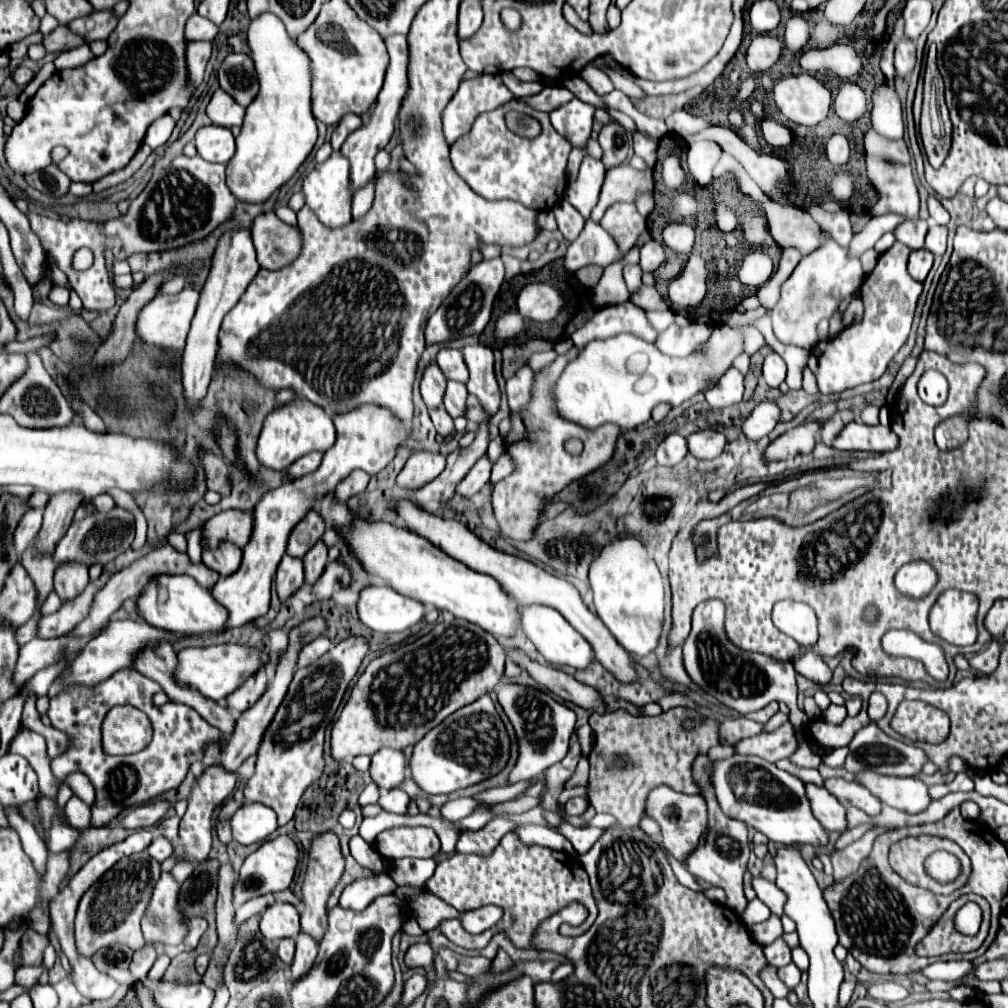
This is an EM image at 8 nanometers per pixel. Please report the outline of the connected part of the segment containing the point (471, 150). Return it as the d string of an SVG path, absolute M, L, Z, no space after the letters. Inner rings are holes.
M511 100L497 110L483 112L475 120L469 134L451 146L451 162L455 172L469 184L469 188L485 200L507 198L533 210L551 210L563 198L567 186L565 168L571 150L573 146L551 126L549 114L537 112L523 102ZM509 110L517 110L539 120L541 134L537 138L525 138L511 132L505 122L505 114Z

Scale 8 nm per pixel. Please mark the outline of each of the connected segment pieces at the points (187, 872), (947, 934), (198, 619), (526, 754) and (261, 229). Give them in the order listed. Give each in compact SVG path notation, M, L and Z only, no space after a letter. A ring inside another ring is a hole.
M183 861L175 865L170 872L181 885L189 876L191 876L194 868L195 862Z
M965 894L957 902L953 902L949 910L945 910L939 922L931 928L931 932L921 940L921 944L917 944L917 954L921 957L937 957L949 952L977 950L983 944L987 930L989 930L989 904L977 894ZM965 902L977 902L983 908L981 930L975 936L963 936L953 926L953 916Z
M161 574L149 582L149 586L145 588L145 592L139 596L137 600L139 606L139 616L149 622L155 628L167 630L167 632L177 632L177 634L185 634L185 636L201 636L201 634L221 634L225 632L227 626L227 616L229 612L211 596L211 592L207 588L201 588L195 578L189 576L169 576L169 574Z
M515 682L501 684L497 696L499 696L499 704L503 706L505 714L511 718L511 724L515 726L515 732L519 738L519 760L511 772L511 782L535 778L537 774L545 772L549 766L565 758L567 748L569 748L569 738L575 730L573 710L559 704L549 694L537 688L515 684Z
M275 212L261 214L251 226L257 262L261 268L279 270L293 262L301 252L301 234L297 228L283 224Z

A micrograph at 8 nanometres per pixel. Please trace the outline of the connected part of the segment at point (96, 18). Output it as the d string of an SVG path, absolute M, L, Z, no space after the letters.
M95 10L89 16L75 18L73 22L69 22L69 30L81 36L85 44L91 44L93 40L107 40L107 36L113 32L115 26L117 26L117 18L113 16L111 10L101 10L101 12Z

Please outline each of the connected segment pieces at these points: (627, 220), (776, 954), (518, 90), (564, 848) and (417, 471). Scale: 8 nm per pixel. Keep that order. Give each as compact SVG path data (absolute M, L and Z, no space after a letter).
M617 202L605 212L601 226L617 240L621 250L629 252L637 236L647 228L647 220L637 212L633 204Z
M782 937L771 945L765 946L763 952L765 952L767 964L771 964L775 968L783 968L783 966L791 964L791 950Z
M503 72L501 78L503 78L505 86L517 96L531 96L531 94L537 94L543 88L541 82L523 82L523 80L515 78L511 72Z
M521 824L521 826L517 826L513 832L521 838L521 842L523 842L525 846L549 846L549 848L553 848L553 850L568 854L576 853L567 838L563 838L563 836L561 836L557 830L553 830L553 828L537 826L537 824Z
M415 450L407 458L403 470L399 472L397 484L403 490L419 488L419 486L431 482L433 478L437 478L443 472L445 462L447 462L447 458L441 456L441 454L433 454L433 452L427 452L427 450Z

